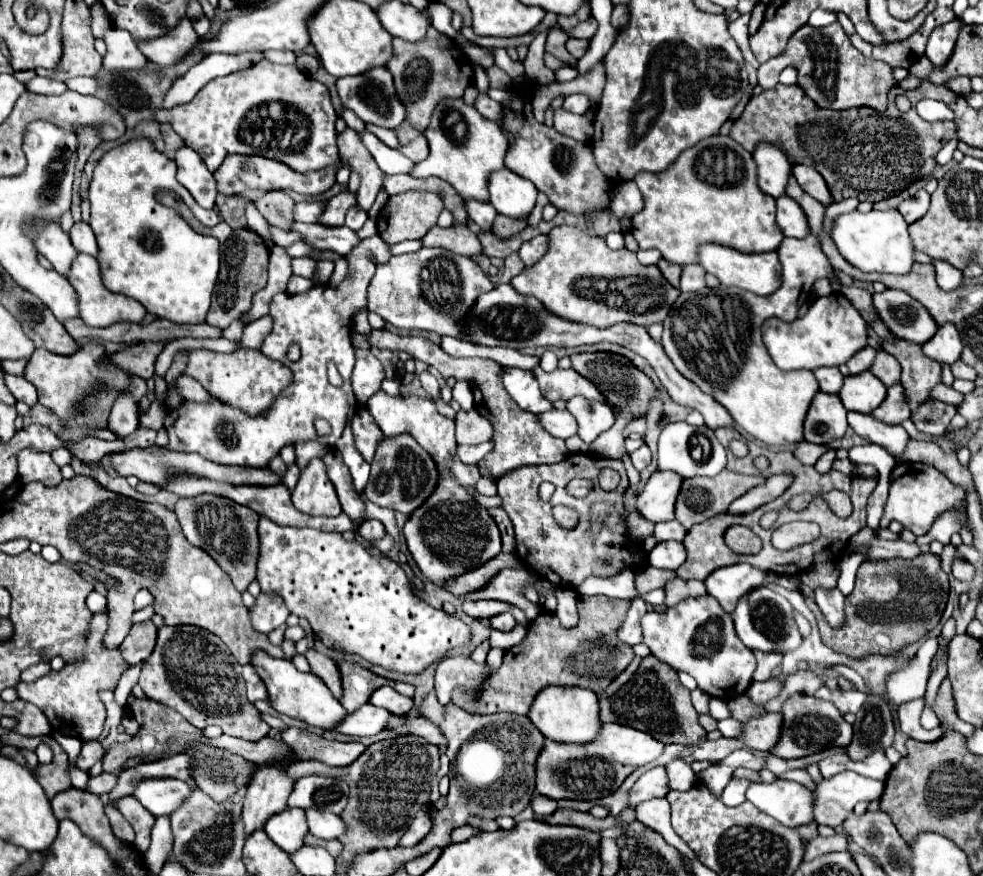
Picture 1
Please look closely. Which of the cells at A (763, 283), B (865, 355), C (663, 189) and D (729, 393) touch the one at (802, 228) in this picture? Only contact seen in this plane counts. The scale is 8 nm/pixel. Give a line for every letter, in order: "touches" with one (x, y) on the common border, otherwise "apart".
A: apart
B: apart
C: touches (776, 219)
D: touches (796, 237)

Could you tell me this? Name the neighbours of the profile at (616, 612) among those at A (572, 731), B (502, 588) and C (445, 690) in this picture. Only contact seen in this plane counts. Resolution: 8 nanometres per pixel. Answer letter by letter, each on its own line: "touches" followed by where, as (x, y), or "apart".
A: touches (561, 686)
B: touches (536, 617)
C: touches (468, 688)

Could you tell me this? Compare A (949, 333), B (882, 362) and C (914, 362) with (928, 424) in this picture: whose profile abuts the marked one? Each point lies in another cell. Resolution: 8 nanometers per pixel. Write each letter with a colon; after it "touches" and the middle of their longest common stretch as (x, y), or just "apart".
A: apart
B: apart
C: touches (920, 406)

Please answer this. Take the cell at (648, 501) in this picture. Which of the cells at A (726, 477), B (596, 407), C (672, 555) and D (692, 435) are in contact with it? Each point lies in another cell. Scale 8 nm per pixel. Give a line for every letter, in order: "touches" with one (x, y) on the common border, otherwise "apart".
A: touches (676, 499)
B: apart
C: apart
D: touches (672, 470)

